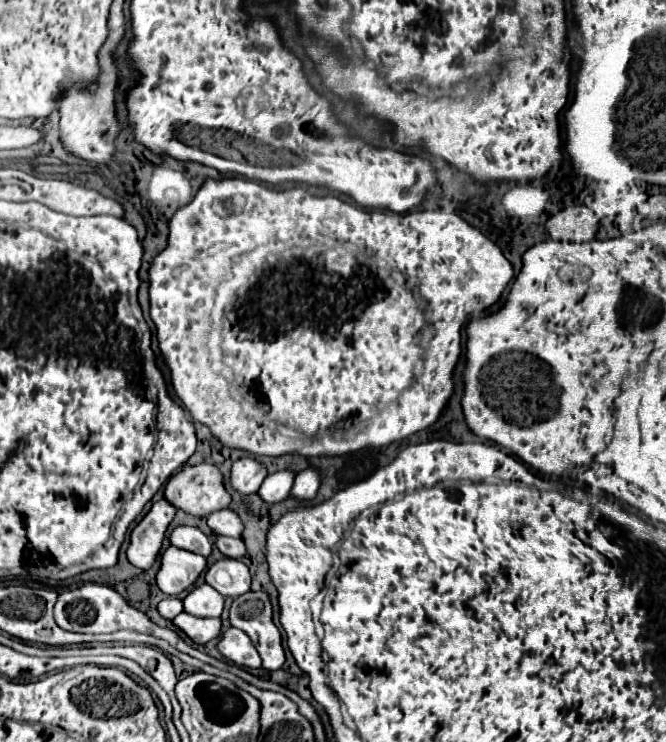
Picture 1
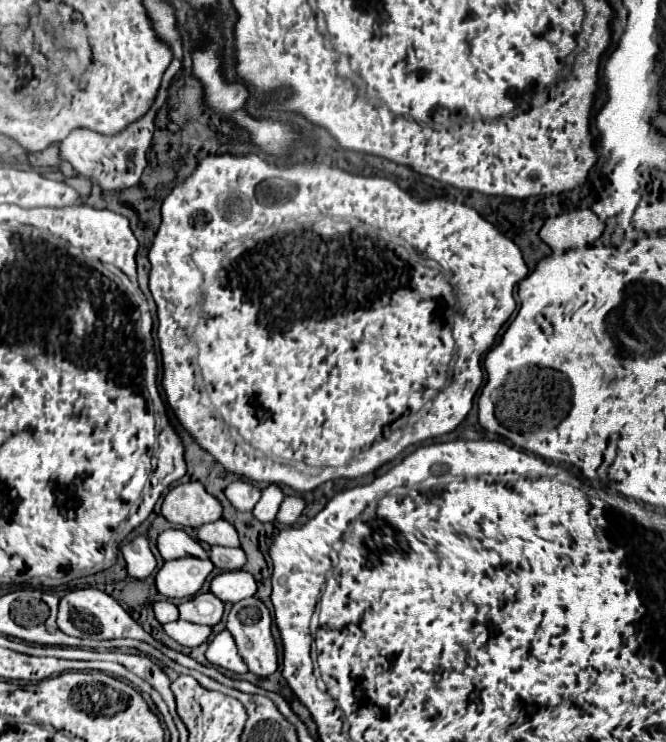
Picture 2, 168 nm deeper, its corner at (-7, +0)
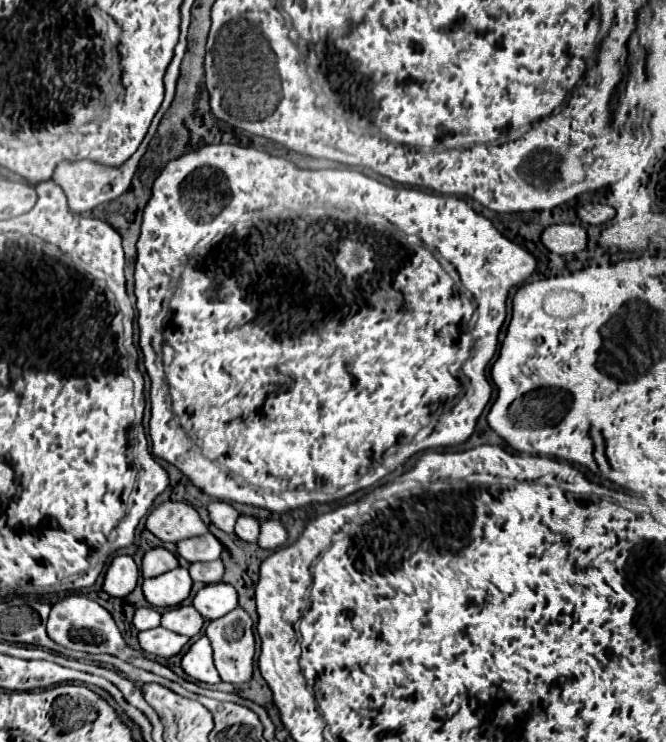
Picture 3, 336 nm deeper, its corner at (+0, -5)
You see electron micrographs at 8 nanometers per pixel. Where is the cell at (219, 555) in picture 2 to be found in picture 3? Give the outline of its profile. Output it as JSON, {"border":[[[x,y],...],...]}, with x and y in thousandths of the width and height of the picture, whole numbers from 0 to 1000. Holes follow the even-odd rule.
{"border":[[[315,756],[315,759],[288,759],[282,764],[285,778],[297,786],[315,788],[315,786],[327,786],[336,775],[336,759],[333,756]]]}

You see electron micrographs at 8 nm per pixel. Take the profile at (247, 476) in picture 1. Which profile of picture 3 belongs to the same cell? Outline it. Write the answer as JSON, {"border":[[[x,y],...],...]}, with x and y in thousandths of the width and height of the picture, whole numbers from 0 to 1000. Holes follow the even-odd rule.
{"border":[[[318,675],[312,681],[312,694],[315,694],[315,702],[333,713],[336,718],[351,718],[351,705],[357,699],[357,689],[345,681],[345,678],[336,678],[336,675]]]}

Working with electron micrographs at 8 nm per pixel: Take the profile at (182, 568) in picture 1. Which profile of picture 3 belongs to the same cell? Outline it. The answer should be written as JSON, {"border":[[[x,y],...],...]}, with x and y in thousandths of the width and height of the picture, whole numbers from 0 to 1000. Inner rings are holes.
{"border":[[[264,764],[213,786],[213,799],[228,818],[264,818],[288,794],[288,778],[279,764]]]}

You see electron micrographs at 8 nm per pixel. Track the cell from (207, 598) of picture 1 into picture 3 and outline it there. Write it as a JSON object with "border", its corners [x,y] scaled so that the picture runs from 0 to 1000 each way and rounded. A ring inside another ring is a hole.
{"border":[[[288,815],[282,818],[264,818],[264,821],[252,821],[243,826],[243,834],[240,834],[240,842],[258,853],[267,853],[267,856],[279,856],[279,858],[291,858],[300,853],[303,842],[306,842],[306,834],[300,832],[297,823],[291,823]]]}

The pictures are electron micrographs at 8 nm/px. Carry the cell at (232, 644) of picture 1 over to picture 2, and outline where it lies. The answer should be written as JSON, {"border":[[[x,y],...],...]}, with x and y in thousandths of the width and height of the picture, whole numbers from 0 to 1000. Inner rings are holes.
{"border":[[[344,849],[329,852],[317,865],[314,865],[314,876],[311,876],[311,889],[320,898],[329,900],[341,900],[350,906],[371,906],[374,900],[368,898],[368,892],[362,892],[362,884],[356,881],[356,871],[344,854]]]}

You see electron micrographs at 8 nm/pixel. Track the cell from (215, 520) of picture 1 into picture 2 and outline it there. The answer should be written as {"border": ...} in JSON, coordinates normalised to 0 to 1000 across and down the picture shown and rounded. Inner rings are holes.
{"border":[[[326,701],[320,706],[308,706],[299,712],[296,725],[317,736],[359,736],[356,714],[341,701]]]}

